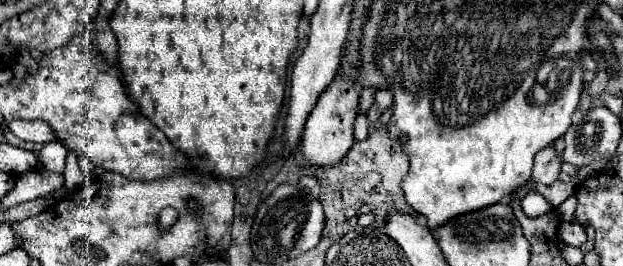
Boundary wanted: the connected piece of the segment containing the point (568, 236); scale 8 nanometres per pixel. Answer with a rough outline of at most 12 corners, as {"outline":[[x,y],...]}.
{"outline":[[577,220],[561,222],[559,240],[581,246],[585,228]]}

